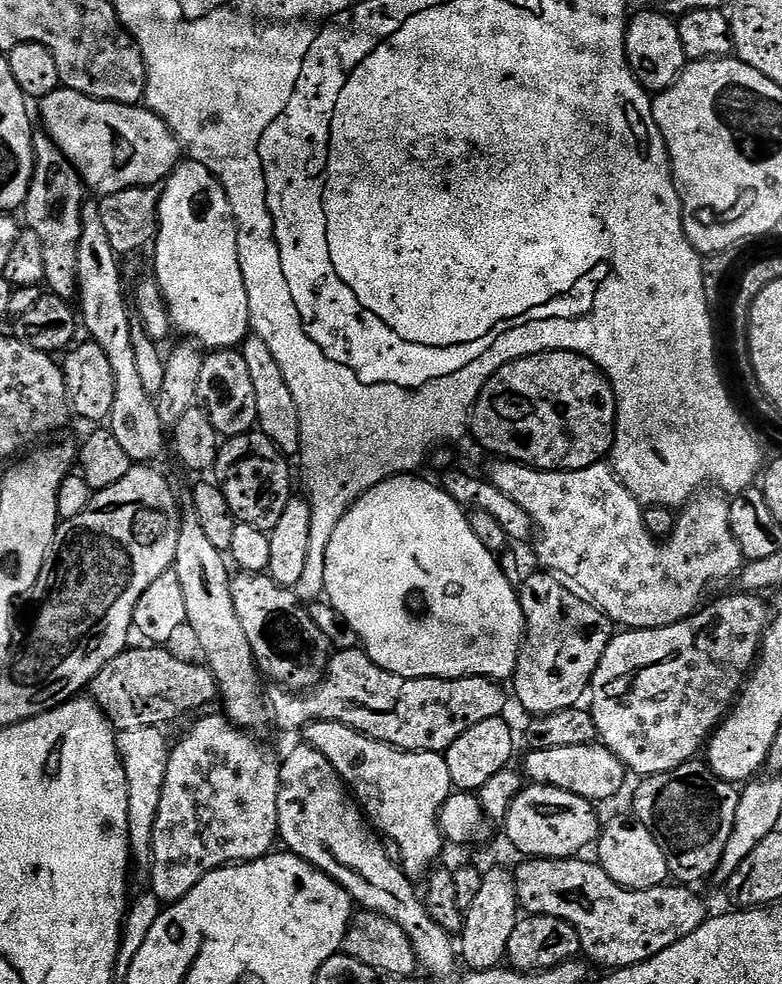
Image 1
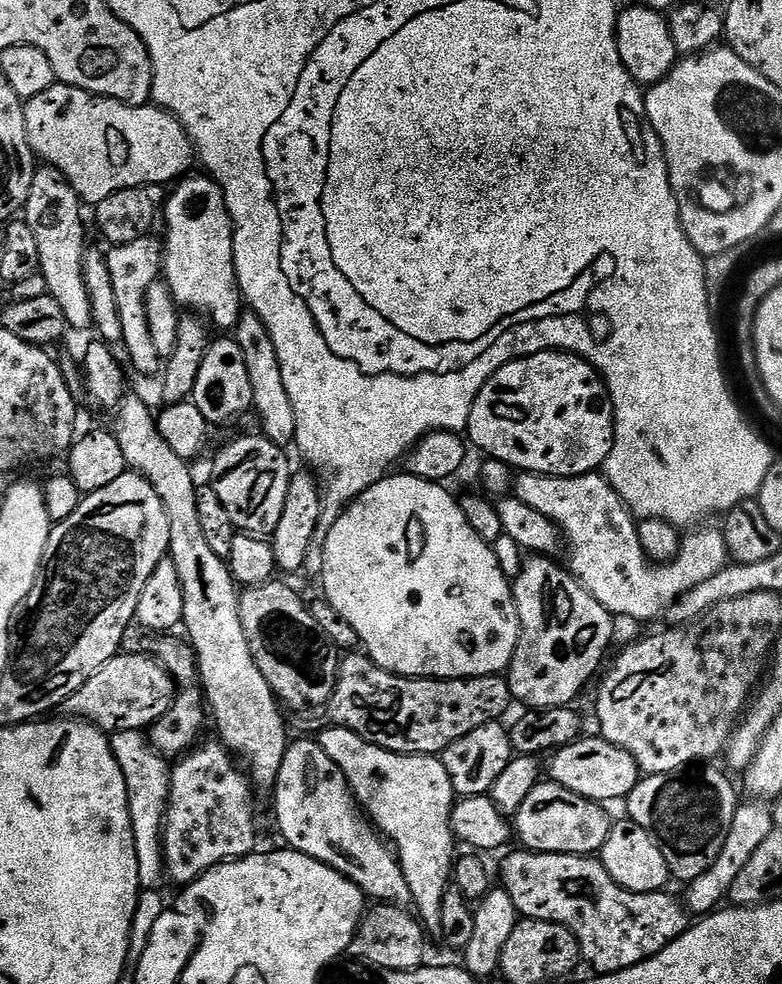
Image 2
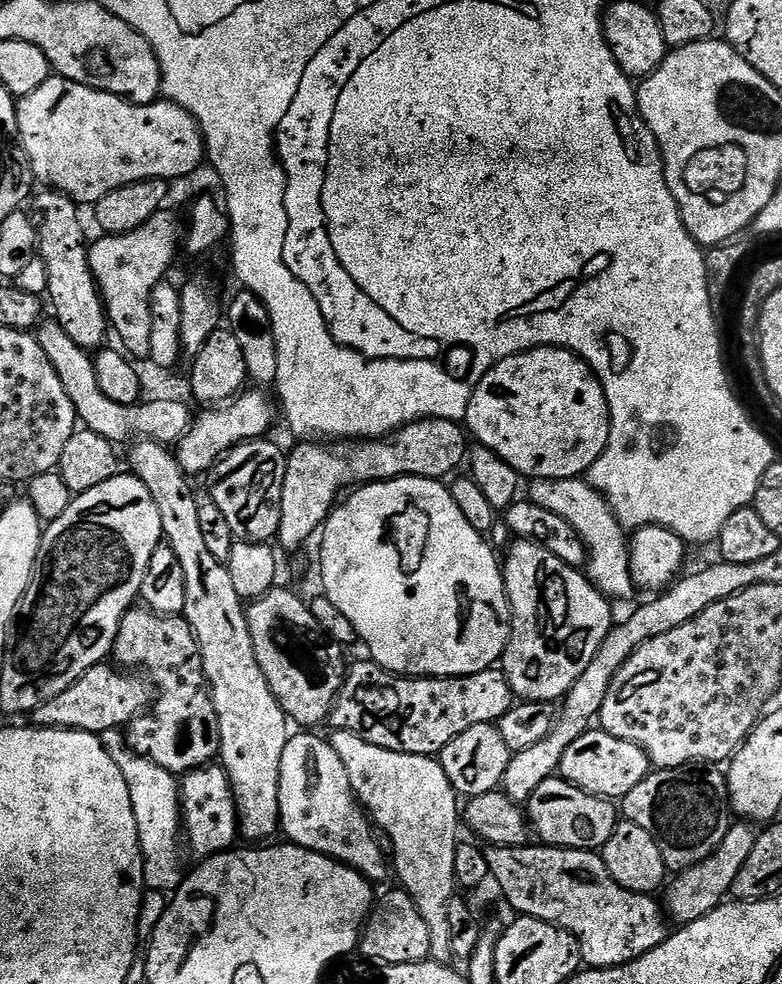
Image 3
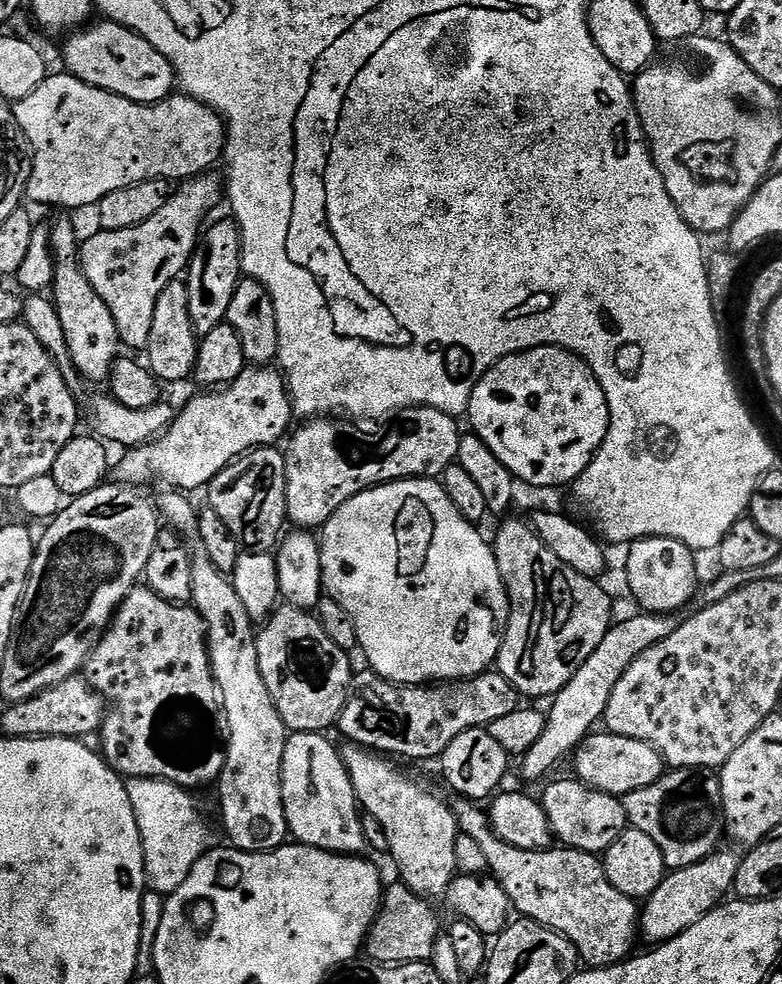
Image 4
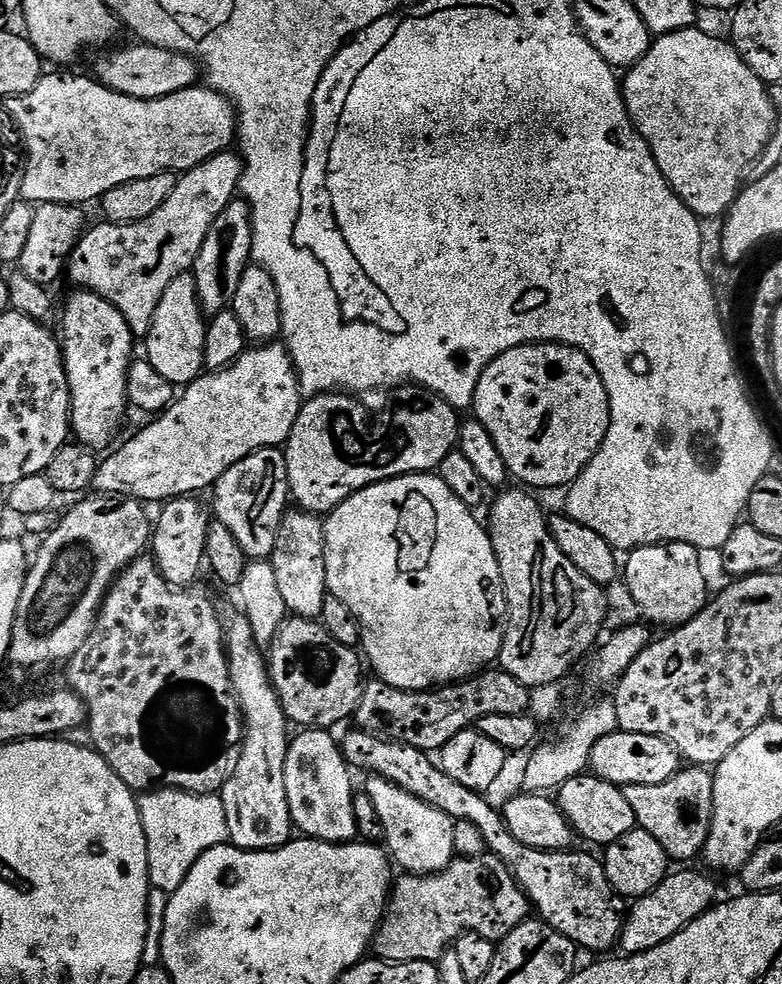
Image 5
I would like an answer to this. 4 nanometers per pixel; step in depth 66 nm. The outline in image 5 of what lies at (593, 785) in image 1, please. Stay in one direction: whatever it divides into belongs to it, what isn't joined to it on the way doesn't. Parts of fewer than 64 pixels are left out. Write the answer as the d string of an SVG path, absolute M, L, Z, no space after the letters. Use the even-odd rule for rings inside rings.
M619 730L598 738L598 743L588 759L591 775L602 778L611 784L626 786L658 786L667 780L677 779L676 772L682 765L680 751L670 742L654 734L634 734Z

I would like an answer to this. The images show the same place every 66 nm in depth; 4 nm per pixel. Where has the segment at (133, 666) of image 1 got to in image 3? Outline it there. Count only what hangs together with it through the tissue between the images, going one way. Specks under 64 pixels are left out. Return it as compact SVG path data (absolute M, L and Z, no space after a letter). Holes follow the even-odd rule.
M102 663L82 674L70 690L62 690L58 698L50 698L50 702L30 713L31 723L37 728L67 728L69 732L99 734L111 728L123 729L149 711L154 703L153 685L143 675L108 667Z

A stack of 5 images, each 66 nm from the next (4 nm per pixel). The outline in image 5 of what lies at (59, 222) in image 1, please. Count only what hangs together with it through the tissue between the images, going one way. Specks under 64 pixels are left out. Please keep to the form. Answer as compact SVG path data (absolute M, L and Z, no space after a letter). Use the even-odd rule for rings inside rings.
M87 290L73 291L64 308L62 351L72 403L71 435L85 448L107 449L120 432L124 411L129 411L128 368L132 365L134 337L126 318L113 304Z

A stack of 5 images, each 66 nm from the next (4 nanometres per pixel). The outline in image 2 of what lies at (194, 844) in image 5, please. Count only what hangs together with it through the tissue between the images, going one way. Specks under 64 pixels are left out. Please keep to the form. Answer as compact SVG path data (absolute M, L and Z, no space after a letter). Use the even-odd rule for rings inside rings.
M143 731L111 733L110 743L114 758L122 770L122 778L126 778L130 826L134 830L134 854L138 858L138 882L141 889L156 890L166 880L162 829L164 810L168 806L168 787L172 781L170 764L167 759L157 758L156 749Z

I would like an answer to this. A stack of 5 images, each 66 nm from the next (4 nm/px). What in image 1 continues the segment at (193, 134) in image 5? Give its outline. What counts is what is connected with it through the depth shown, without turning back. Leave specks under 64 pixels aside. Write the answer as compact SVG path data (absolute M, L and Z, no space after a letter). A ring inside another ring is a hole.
M66 87L55 88L38 101L43 131L56 144L65 159L76 168L81 181L89 193L97 192L103 198L118 194L118 190L150 188L163 185L182 160L182 149L176 135L146 106L135 104L115 104L109 100L91 100L86 94Z

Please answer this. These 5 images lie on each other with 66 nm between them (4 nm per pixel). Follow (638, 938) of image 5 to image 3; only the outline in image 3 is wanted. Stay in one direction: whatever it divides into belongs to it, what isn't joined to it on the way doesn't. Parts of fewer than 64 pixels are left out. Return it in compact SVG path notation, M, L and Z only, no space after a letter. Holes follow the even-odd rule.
M748 822L733 823L726 838L722 838L722 846L714 850L710 858L698 862L698 866L690 866L685 872L675 873L671 877L672 885L670 885L670 880L667 885L668 893L665 894L664 900L662 896L662 904L667 915L677 920L675 922L677 925L683 926L690 922L698 922L698 918L710 914L710 910L714 910L729 899L734 886L734 878L738 878L738 870L742 870L746 858L750 858L750 850L754 850L758 832L757 829L752 828L755 827Z

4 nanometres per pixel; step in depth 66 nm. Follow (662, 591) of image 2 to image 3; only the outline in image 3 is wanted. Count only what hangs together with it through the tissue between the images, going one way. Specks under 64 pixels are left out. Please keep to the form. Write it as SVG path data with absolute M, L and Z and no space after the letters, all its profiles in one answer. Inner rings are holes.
M584 478L538 480L531 486L532 503L558 514L558 518L566 518L566 522L574 526L574 530L588 547L586 575L595 588L613 601L626 599L632 588L634 589L630 536L624 525L620 524L616 515L612 513L612 507L604 499L604 495Z

